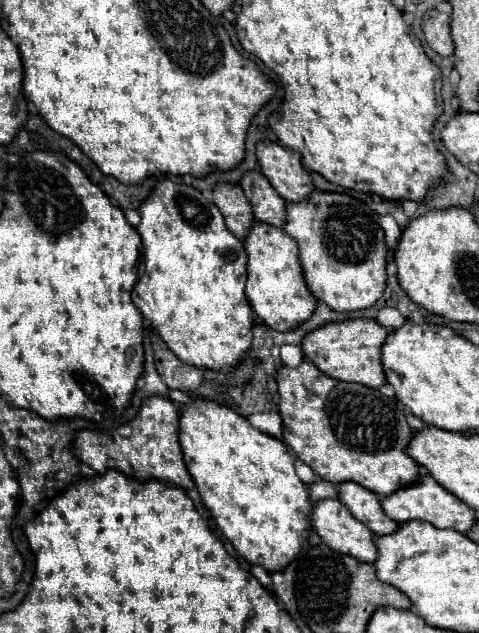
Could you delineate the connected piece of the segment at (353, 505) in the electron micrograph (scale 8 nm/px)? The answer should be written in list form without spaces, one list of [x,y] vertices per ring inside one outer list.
[[[352,481],[336,483],[336,489],[338,489],[338,501],[344,503],[348,511],[376,535],[388,535],[398,527],[398,523],[394,523],[384,515],[376,493]]]

